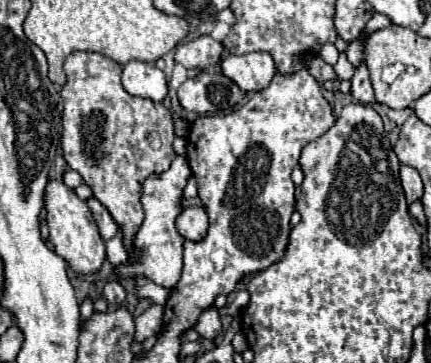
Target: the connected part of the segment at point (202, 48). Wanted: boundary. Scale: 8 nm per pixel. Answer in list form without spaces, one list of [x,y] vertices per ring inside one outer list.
[[[201,35],[193,41],[177,45],[175,61],[185,69],[207,69],[219,63],[223,53],[223,45],[215,41],[211,35]]]

